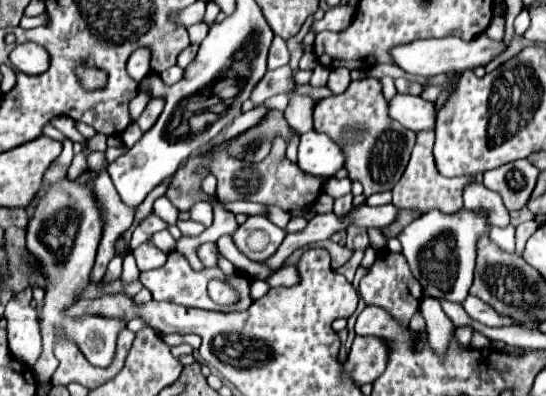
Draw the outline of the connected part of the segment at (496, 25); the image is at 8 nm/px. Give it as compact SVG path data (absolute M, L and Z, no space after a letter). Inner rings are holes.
M493 18L489 28L485 30L485 34L489 34L489 38L493 40L503 40L505 34L505 18Z

